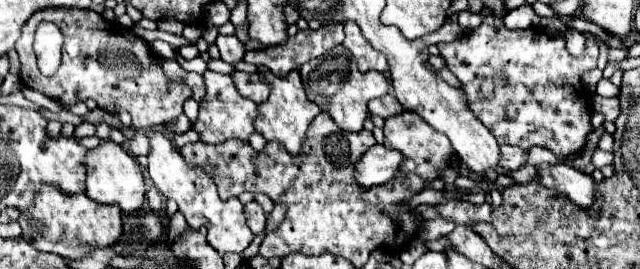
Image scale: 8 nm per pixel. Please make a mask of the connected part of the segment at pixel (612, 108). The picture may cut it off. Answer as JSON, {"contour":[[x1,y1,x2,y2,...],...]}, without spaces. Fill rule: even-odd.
{"contour":[[604,98,598,110,604,114,606,121,615,122,621,113,620,102,618,98]]}

